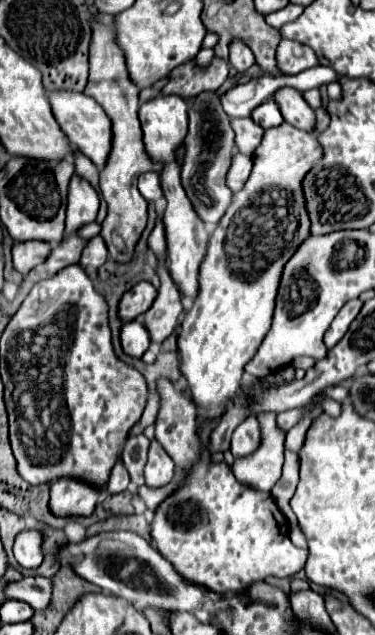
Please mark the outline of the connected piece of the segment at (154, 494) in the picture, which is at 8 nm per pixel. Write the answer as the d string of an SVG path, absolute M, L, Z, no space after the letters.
M143 484L143 486L139 488L139 494L141 494L141 498L145 500L145 504L147 504L151 510L155 510L155 506L165 498L165 494L173 492L173 488L175 488L175 486L171 486L171 484L163 486L163 488L151 488L151 486Z

